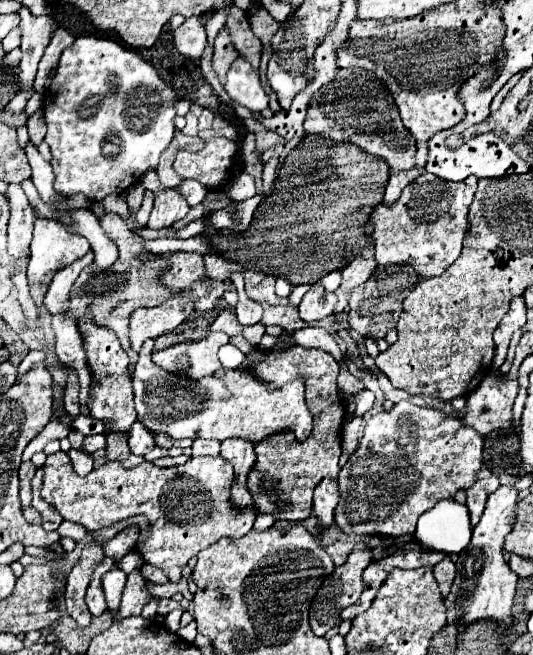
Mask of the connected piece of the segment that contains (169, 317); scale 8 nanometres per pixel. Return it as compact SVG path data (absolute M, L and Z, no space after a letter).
M189 296L171 298L155 308L137 308L129 316L129 340L131 348L139 352L147 338L157 338L175 330L189 314L193 312L193 304Z

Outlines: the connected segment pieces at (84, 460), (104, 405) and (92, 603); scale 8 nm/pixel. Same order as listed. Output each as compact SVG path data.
M69 450L67 454L71 458L73 469L79 476L87 476L93 470L93 458L89 454L81 450Z
M81 320L79 332L83 336L83 348L87 352L87 364L93 374L91 384L91 396L89 396L89 412L97 420L107 420L111 426L111 432L129 432L131 424L137 420L135 404L133 404L133 388L131 388L131 376L127 374L129 358L121 350L119 340L115 334L107 328L99 328L93 322Z
M98 566L93 573L93 580L87 588L87 596L85 596L85 602L89 606L89 612L93 616L101 616L105 610L107 610L107 602L105 600L105 594L101 582L101 576L104 572L103 566Z

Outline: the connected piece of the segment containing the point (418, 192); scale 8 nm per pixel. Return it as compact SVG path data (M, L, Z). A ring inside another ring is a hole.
M421 174L407 186L399 200L387 208L379 204L371 214L373 244L379 266L409 264L423 278L437 276L449 268L461 254L461 242L467 228L467 210L477 188L477 178L469 176L463 182L439 180L433 174Z

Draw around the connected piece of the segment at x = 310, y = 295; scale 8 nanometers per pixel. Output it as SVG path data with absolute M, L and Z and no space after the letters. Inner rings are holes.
M313 284L313 288L303 296L299 304L299 318L307 324L313 324L329 314L333 314L335 308L335 294L325 294L321 284Z

